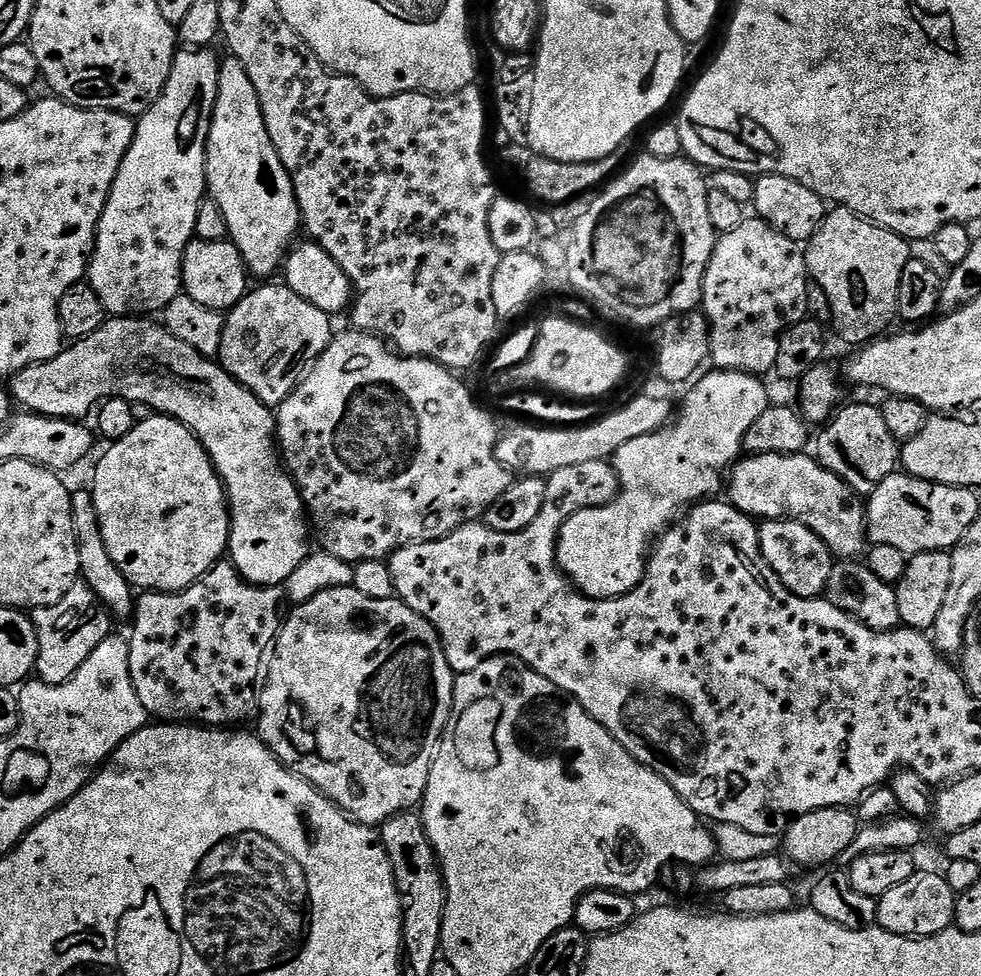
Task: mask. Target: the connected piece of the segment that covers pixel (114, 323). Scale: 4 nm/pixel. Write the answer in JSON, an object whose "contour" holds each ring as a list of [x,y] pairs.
{"contour":[[[118,316],[105,319],[104,325],[98,330],[94,330],[94,334],[84,336],[78,341],[69,343],[53,360],[47,360],[34,366],[26,366],[26,370],[17,372],[10,380],[10,395],[19,407],[20,404],[24,407],[21,409],[37,416],[55,416],[58,420],[84,418],[80,416],[86,415],[88,411],[91,413],[101,402],[111,400],[113,396],[117,396],[123,400],[130,401],[133,405],[136,403],[149,404],[156,414],[174,418],[179,424],[189,428],[198,438],[200,445],[207,450],[208,457],[212,460],[212,465],[215,466],[216,472],[220,475],[220,480],[224,483],[224,495],[228,498],[228,506],[232,518],[232,531],[228,533],[228,552],[230,553],[231,564],[251,584],[258,584],[261,588],[283,586],[290,578],[290,574],[294,574],[294,570],[298,570],[298,566],[302,566],[302,562],[308,557],[310,551],[310,545],[308,545],[308,536],[310,540],[310,521],[306,515],[304,499],[300,496],[300,491],[297,490],[292,477],[288,475],[288,470],[282,463],[279,451],[274,447],[276,417],[273,409],[269,405],[263,404],[250,390],[246,390],[246,386],[238,383],[225,368],[220,367],[215,359],[208,359],[192,346],[188,346],[186,342],[179,341],[163,323],[157,322],[155,324],[152,320],[155,319],[138,316]]]}

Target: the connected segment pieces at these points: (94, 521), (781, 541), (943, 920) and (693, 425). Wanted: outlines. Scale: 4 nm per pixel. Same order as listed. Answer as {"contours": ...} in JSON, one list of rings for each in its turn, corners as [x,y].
{"contours":[[[[87,487],[72,492],[72,525],[78,546],[79,579],[94,590],[94,594],[111,612],[113,621],[131,621],[136,610],[137,597],[134,595],[132,583],[114,566],[114,558],[110,558],[110,550],[106,550],[106,541],[102,539],[102,526],[98,522],[98,510],[94,506],[94,498]]],[[[766,520],[759,525],[759,529],[762,554],[774,574],[778,574],[786,590],[807,600],[823,597],[826,582],[830,582],[834,557],[832,551],[822,542],[822,538],[793,520]]],[[[917,870],[913,876],[906,878],[906,882],[902,882],[902,886],[894,886],[894,890],[886,890],[886,894],[880,897],[876,906],[876,924],[895,936],[936,936],[953,927],[957,895],[939,871]]],[[[705,371],[703,375],[691,385],[693,388],[685,394],[684,405],[682,405],[681,408],[679,405],[678,415],[671,423],[658,429],[657,432],[642,434],[642,438],[630,438],[630,442],[626,442],[626,446],[618,446],[616,455],[611,457],[610,460],[612,467],[616,469],[617,478],[620,479],[620,491],[617,492],[616,497],[608,504],[604,504],[601,508],[582,508],[573,516],[567,517],[567,519],[561,523],[559,533],[556,536],[556,564],[559,566],[560,571],[567,576],[571,587],[575,588],[576,591],[580,592],[583,596],[590,597],[591,600],[613,600],[619,596],[625,596],[627,592],[634,590],[640,585],[642,578],[644,577],[644,565],[650,555],[650,549],[653,547],[654,541],[659,537],[660,533],[673,523],[674,517],[685,506],[698,504],[709,498],[715,497],[717,493],[719,493],[716,491],[718,491],[719,488],[721,491],[722,485],[725,483],[725,473],[731,469],[732,465],[735,464],[737,460],[741,459],[742,453],[744,452],[746,430],[750,430],[750,426],[752,426],[770,407],[768,388],[760,380],[763,379],[761,379],[759,375],[750,372]]]]}

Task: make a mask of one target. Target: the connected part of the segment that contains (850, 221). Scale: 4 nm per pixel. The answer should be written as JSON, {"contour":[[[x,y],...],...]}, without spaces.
{"contour":[[[839,206],[825,215],[820,229],[807,241],[804,261],[808,275],[825,290],[833,311],[831,327],[836,327],[846,343],[863,346],[891,329],[892,319],[898,316],[898,282],[902,282],[906,262],[914,256],[908,248],[909,241],[903,236]]]}

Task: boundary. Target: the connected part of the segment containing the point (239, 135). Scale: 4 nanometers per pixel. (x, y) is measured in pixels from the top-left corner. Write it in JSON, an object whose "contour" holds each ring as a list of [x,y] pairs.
{"contour":[[[235,58],[220,60],[220,77],[218,78],[218,98],[212,115],[212,125],[208,135],[208,166],[206,169],[206,188],[210,198],[218,202],[223,216],[226,217],[228,240],[236,245],[242,254],[244,263],[251,275],[272,278],[281,271],[282,265],[297,239],[296,231],[301,231],[302,221],[300,207],[296,201],[296,191],[292,185],[286,166],[282,166],[282,158],[278,158],[278,150],[274,150],[274,142],[270,142],[270,134],[266,130],[266,122],[262,118],[262,106],[258,102],[258,94],[254,90],[254,82],[250,82],[250,74]]]}

